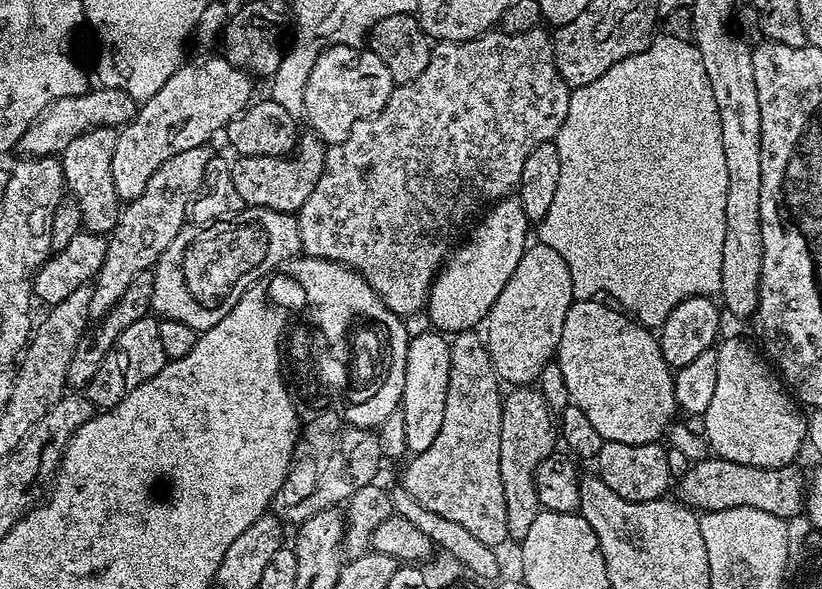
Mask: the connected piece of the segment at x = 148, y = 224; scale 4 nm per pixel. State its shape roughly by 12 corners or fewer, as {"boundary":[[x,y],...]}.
{"boundary":[[182,150],[123,205],[92,284],[99,322],[184,228],[214,155]]}

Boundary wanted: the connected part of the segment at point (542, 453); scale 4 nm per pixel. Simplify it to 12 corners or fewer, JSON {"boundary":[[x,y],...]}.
{"boundary":[[536,386],[503,397],[506,526],[519,542],[541,506],[534,478],[558,448]]}

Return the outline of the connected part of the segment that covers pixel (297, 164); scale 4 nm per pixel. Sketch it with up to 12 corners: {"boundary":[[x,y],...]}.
{"boundary":[[308,130],[287,156],[231,161],[250,208],[299,213],[326,145]]}

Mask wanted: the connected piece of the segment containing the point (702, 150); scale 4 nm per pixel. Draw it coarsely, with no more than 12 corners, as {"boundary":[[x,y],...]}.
{"boundary":[[657,35],[571,89],[538,240],[659,330],[719,293],[726,153]]}

